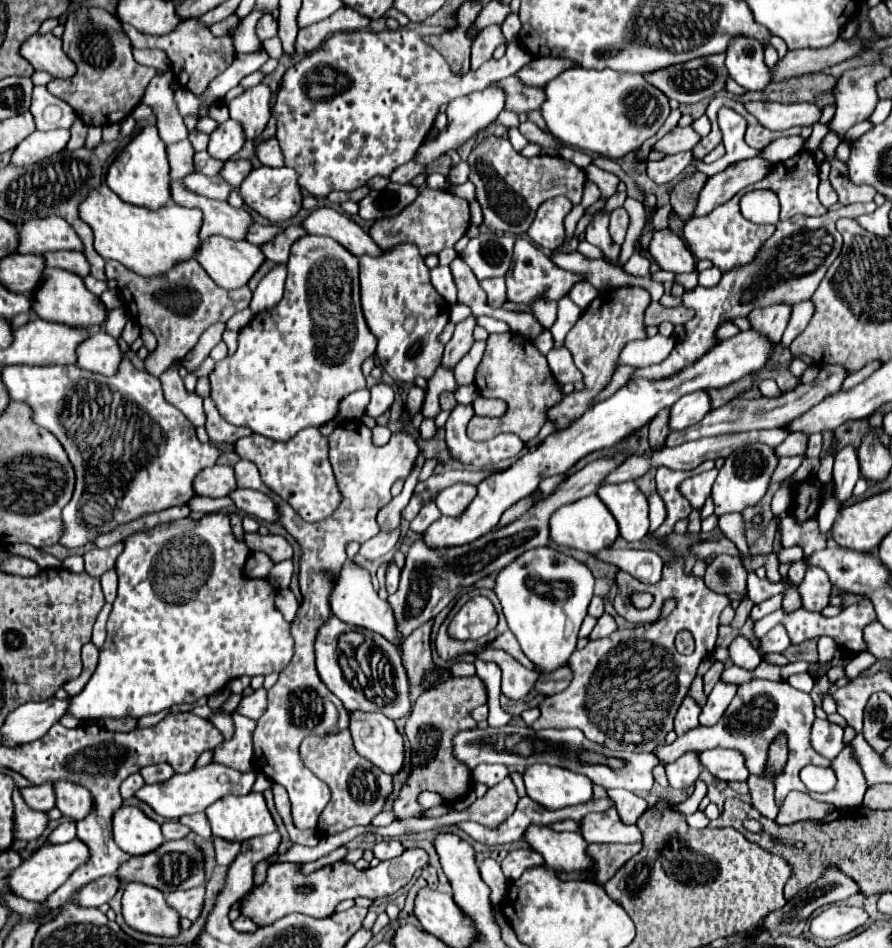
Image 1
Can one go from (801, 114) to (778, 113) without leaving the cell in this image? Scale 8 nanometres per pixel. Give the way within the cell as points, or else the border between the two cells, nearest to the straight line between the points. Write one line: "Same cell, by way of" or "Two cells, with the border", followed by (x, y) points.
Same cell, by way of (790, 112)

